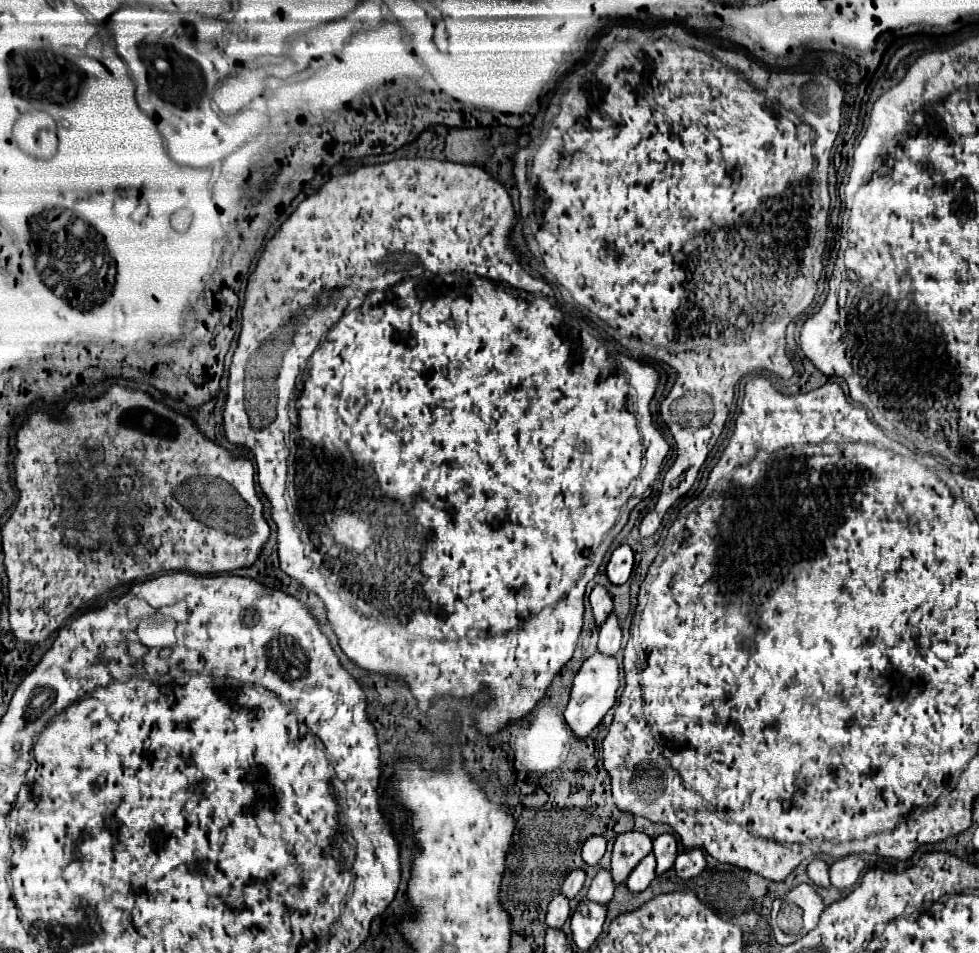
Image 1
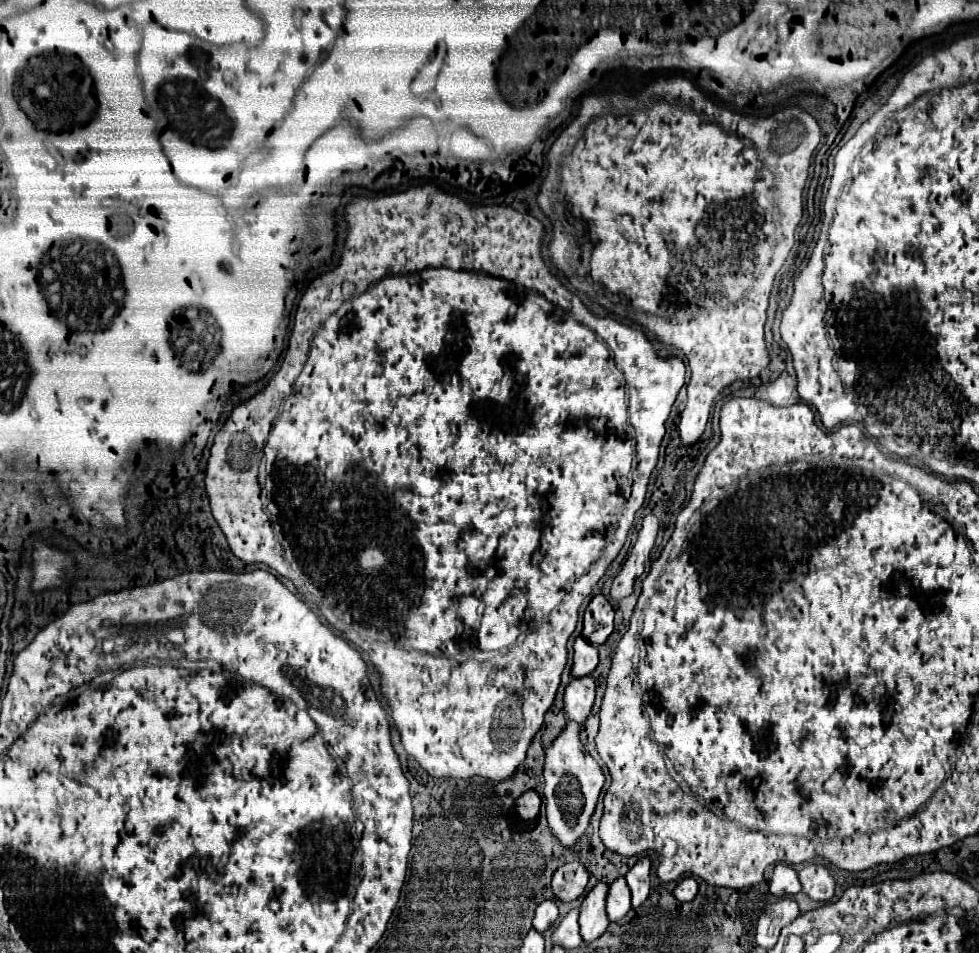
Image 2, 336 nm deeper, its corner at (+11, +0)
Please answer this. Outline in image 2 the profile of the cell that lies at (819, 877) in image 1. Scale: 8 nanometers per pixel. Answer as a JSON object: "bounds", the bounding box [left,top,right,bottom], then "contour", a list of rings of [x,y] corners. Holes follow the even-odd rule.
{"bounds":[769,864,801,896],"contour":[[[777,864],[771,876],[771,884],[769,884],[771,892],[775,896],[793,896],[797,892],[801,892],[801,882],[799,882],[799,874],[787,866],[787,864]]]}

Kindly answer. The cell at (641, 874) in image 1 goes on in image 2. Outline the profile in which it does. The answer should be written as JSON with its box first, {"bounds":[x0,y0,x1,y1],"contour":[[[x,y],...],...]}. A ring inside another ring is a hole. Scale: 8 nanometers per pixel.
{"bounds":[607,876,631,922],"contour":[[[621,876],[609,886],[607,896],[607,916],[611,922],[621,920],[631,910],[631,892],[627,886],[627,880]]]}

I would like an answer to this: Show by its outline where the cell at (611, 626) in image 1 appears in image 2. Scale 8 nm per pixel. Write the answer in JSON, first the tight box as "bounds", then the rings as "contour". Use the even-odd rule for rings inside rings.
{"bounds":[565,676,595,724],"contour":[[[593,676],[571,678],[565,688],[565,716],[579,724],[585,722],[591,706],[595,702],[595,680]]]}

